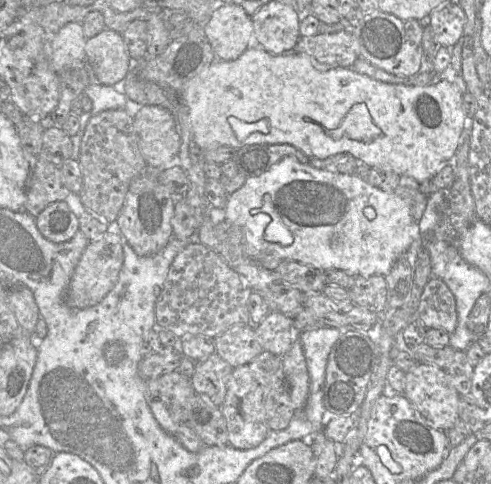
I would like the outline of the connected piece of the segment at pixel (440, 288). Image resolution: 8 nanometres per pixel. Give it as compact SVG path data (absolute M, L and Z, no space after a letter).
M434 275L424 287L418 317L426 329L443 329L451 335L456 328L457 311L454 295L446 283Z

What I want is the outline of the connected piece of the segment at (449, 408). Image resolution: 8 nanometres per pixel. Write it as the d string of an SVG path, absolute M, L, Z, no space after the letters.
M418 363L406 373L403 394L433 428L445 434L458 418L459 394L446 372L435 365Z

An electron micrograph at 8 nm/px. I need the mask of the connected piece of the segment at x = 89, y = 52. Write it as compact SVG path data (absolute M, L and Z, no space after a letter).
M105 28L86 41L85 52L92 76L100 84L115 86L130 70L131 58L121 33Z

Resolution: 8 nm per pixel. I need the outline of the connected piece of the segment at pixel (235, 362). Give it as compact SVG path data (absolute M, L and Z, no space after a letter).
M235 324L214 339L215 352L234 369L254 360L263 348L256 335L256 325Z

